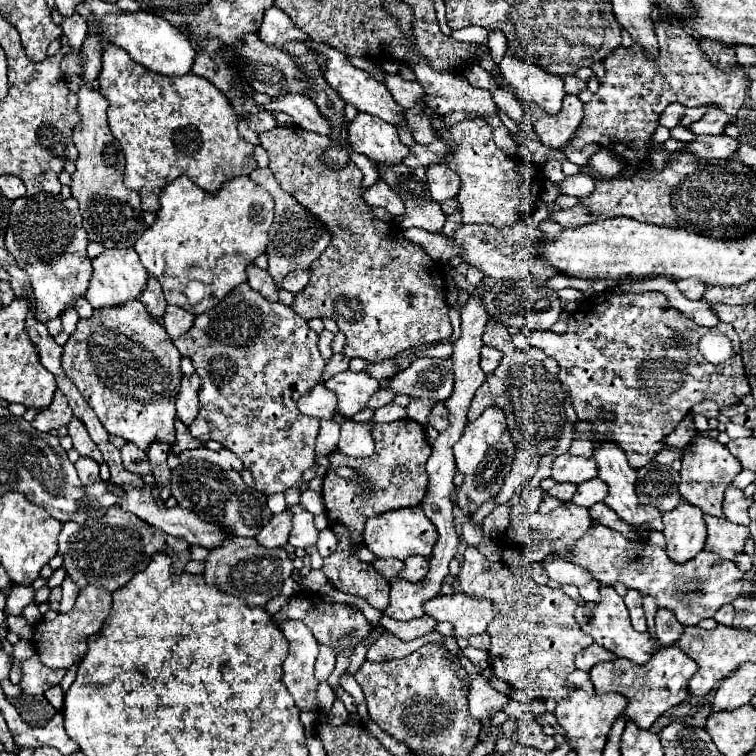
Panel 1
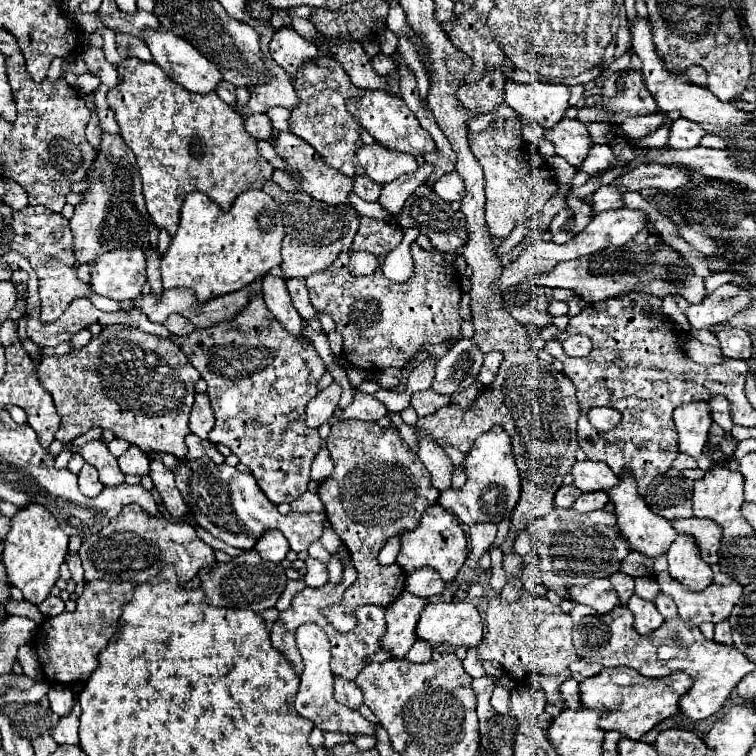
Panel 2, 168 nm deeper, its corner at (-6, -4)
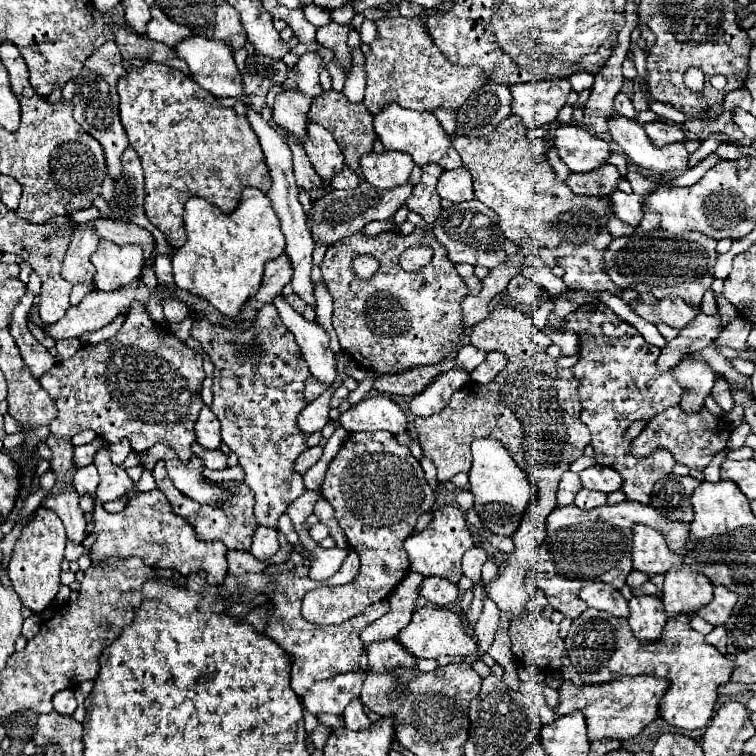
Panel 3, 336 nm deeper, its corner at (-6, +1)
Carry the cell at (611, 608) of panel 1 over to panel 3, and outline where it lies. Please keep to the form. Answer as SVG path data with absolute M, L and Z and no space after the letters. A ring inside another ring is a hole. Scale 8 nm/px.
M587 609L571 623L565 651L585 685L603 685L623 675L653 675L669 681L669 689L659 703L659 717L679 729L701 729L709 723L717 703L717 687L727 683L735 663L705 643L705 637L691 629L687 617L667 621L661 641L645 643L633 637L627 619L611 617L605 611Z

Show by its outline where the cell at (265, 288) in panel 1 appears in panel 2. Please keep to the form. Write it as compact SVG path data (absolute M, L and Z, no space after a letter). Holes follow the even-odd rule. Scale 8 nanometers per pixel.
M267 274L267 276L263 278L263 284L261 284L261 286L263 286L265 304L267 304L267 308L271 310L271 314L273 314L291 334L303 336L301 316L297 314L297 310L295 310L291 298L289 298L285 280Z

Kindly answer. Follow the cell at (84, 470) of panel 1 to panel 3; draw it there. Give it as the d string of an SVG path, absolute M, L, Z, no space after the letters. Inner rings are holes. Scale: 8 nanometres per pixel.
M95 465L81 467L75 473L75 489L79 495L95 495L97 485L99 485L99 473L97 473Z

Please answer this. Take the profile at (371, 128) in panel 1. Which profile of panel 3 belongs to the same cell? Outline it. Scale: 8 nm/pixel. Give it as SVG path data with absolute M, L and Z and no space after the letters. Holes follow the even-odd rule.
M383 151L383 153L367 153L361 157L361 171L363 177L379 187L379 189L393 189L405 185L413 171L413 159L407 153L397 151Z

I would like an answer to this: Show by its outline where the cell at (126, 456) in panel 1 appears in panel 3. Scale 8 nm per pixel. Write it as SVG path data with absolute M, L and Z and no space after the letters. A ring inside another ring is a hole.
M121 439L121 441L115 443L115 445L109 445L109 455L111 455L113 465L121 465L129 453L131 453L131 445L129 445L129 441L125 441L125 439Z

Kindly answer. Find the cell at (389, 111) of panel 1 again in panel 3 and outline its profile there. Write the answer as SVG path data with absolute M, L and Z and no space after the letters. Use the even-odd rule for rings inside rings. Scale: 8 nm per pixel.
M397 103L387 105L379 115L375 115L375 133L381 139L385 151L403 151L409 153L415 161L415 165L439 165L445 171L461 167L461 157L457 157L457 151L451 147L451 135L445 133L441 123L433 113L419 113L411 109L403 109Z

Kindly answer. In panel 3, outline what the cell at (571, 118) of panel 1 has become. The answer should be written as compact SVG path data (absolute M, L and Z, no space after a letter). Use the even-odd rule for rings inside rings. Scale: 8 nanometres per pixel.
M561 125L555 131L555 147L559 151L559 157L573 173L593 171L605 165L609 155L613 153L607 141L575 125Z

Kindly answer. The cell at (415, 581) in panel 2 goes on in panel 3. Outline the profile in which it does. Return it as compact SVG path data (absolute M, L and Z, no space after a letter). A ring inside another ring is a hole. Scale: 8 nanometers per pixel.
M427 577L423 579L421 587L419 587L419 593L421 597L425 597L429 603L433 605L439 605L439 607L447 607L451 603L457 601L459 597L459 589L457 585L445 581L443 577Z

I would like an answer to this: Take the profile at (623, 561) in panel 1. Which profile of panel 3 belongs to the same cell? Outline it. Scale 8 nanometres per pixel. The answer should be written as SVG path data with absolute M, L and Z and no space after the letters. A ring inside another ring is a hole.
M719 585L719 587L715 587L713 601L711 601L705 609L701 609L699 617L703 617L703 619L705 619L707 623L711 623L713 627L725 625L735 603L737 603L737 595L735 595L733 591L729 591L727 587Z

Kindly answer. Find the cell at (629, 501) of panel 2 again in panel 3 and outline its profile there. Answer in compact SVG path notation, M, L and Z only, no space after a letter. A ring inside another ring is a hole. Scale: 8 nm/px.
M645 525L633 529L633 569L647 577L665 575L671 567L681 567L681 555L667 549L665 539Z

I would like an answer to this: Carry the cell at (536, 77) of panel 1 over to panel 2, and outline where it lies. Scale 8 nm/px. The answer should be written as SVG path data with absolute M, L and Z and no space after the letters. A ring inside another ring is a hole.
M505 82L505 104L525 118L525 122L537 122L545 130L553 128L565 116L569 94L569 86L563 84Z

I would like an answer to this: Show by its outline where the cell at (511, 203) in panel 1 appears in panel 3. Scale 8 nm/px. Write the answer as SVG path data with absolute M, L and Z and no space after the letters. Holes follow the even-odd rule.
M513 115L489 133L489 137L479 137L477 141L453 137L453 147L473 177L475 197L501 217L501 231L509 241L515 245L525 242L535 243L537 248L548 247L563 267L563 281L569 289L621 293L609 279L603 261L603 253L613 241L607 231L607 221L613 213L611 195L575 195L555 177L547 157L547 143L543 139L529 139L525 125Z

